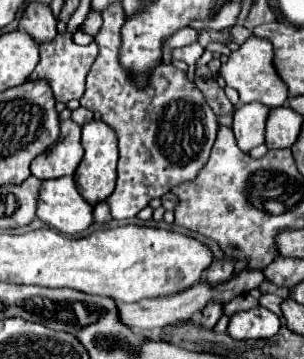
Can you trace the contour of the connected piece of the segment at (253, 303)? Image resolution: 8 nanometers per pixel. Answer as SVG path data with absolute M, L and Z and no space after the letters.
M250 294L240 295L232 299L224 306L223 315L232 315L237 311L249 310L253 307L259 306L258 299L252 297Z

